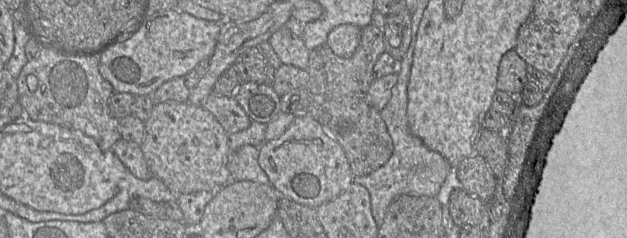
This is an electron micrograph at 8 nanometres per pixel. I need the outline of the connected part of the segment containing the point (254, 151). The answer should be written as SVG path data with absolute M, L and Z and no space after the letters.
M242 145L230 153L227 164L231 181L249 180L270 184L269 178L258 163L259 148Z

